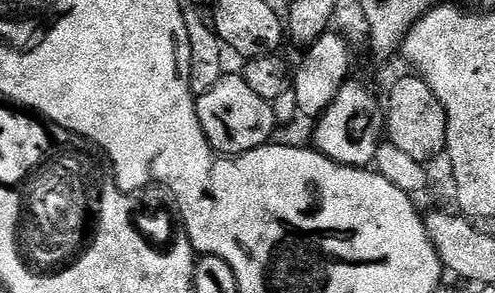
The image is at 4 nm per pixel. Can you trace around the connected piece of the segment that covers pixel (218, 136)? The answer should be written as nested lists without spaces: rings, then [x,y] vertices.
[[[226,73],[222,75],[221,80],[215,85],[211,85],[211,89],[207,89],[207,93],[196,96],[196,100],[199,125],[203,125],[203,133],[207,137],[207,141],[211,144],[214,151],[226,157],[242,155],[256,147],[263,147],[274,138],[275,128],[278,124],[272,113],[272,103],[263,101],[263,97],[255,94],[248,87],[247,81],[241,78],[240,74],[233,73],[232,75],[232,73]]]

